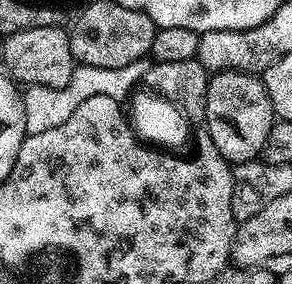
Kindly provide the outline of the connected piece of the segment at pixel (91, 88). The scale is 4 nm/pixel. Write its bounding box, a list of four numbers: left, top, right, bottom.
[22,60,150,133]

